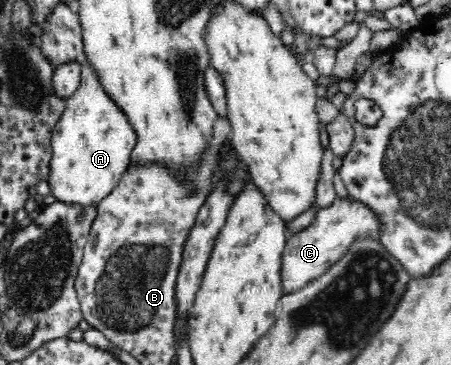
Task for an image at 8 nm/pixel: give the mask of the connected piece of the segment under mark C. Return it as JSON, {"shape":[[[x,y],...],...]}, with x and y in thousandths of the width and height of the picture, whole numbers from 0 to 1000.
{"shape":[[[747,540],[727,567],[701,570],[687,616],[661,638],[641,644],[625,685],[619,737],[625,808],[659,800],[683,773],[714,753],[714,745],[765,696],[769,677],[789,652],[820,647],[840,655],[838,614],[831,589],[803,553],[776,548],[774,540]]]}

